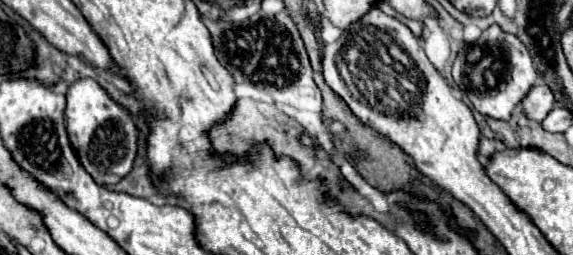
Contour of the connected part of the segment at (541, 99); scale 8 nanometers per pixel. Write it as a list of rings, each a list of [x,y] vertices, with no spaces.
[[[540,82],[540,84],[536,84],[536,88],[532,88],[532,92],[528,92],[528,96],[522,100],[520,108],[528,118],[542,122],[548,116],[548,112],[554,108],[554,102],[556,100],[554,100],[552,88],[546,82]]]

